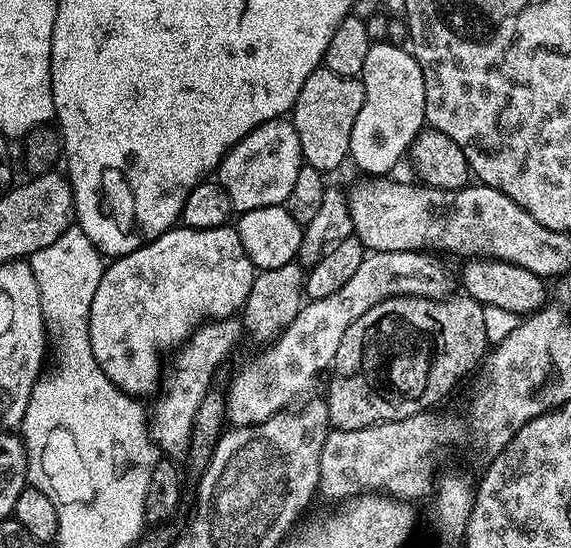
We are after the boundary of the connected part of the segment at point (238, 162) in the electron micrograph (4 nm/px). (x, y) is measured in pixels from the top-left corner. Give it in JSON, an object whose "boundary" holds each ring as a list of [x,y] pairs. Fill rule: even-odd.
{"boundary":[[[280,118],[257,126],[227,151],[217,169],[217,183],[229,194],[232,209],[242,214],[261,206],[286,205],[293,181],[303,167],[303,151],[295,125],[290,119]]]}

